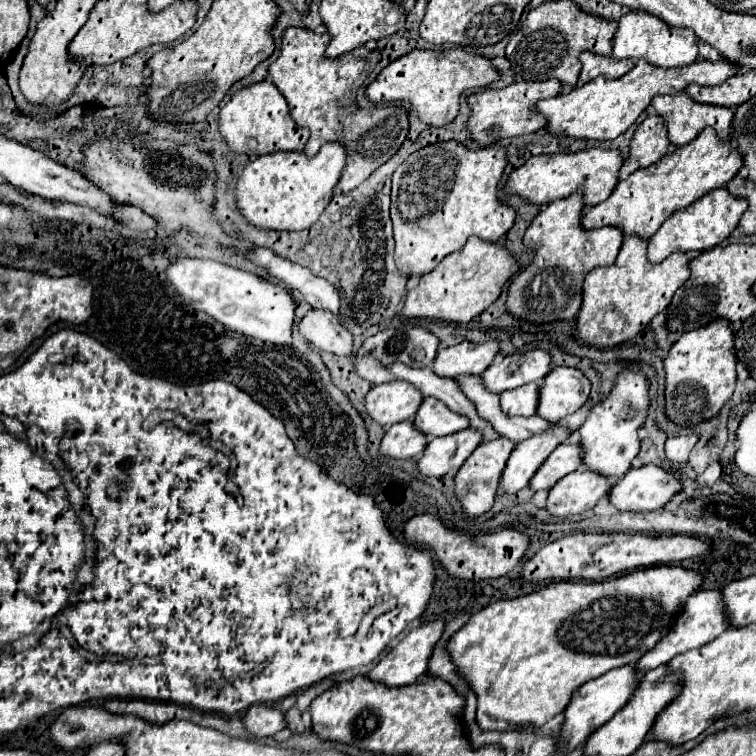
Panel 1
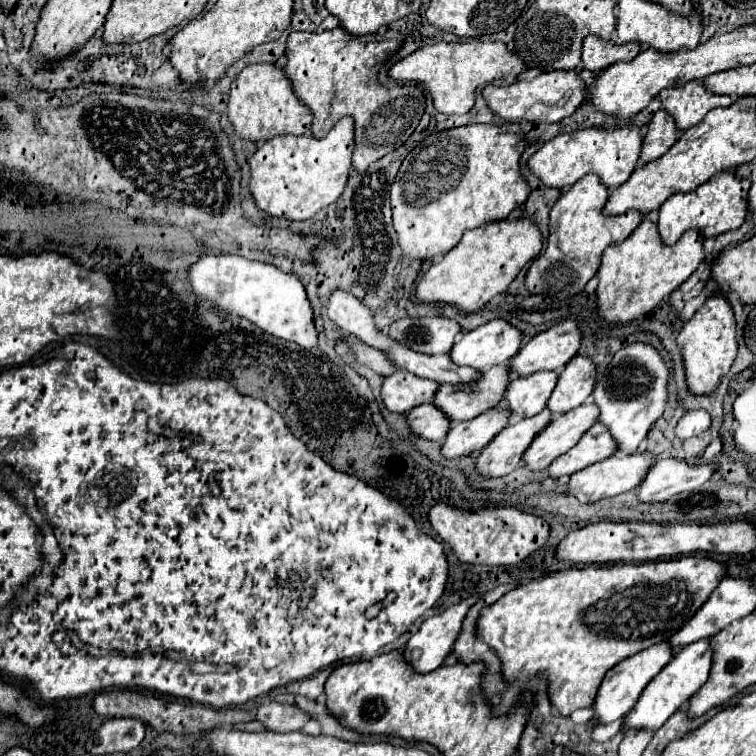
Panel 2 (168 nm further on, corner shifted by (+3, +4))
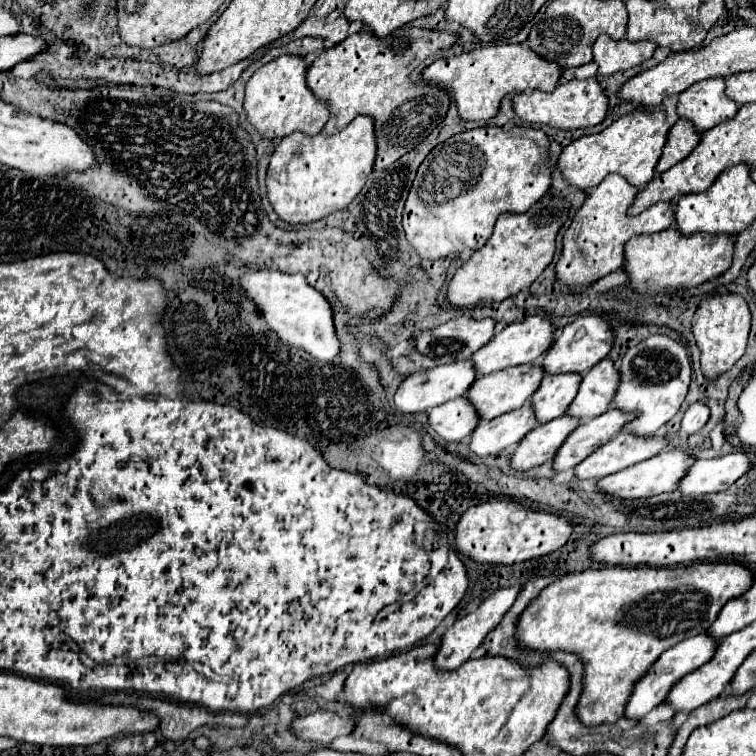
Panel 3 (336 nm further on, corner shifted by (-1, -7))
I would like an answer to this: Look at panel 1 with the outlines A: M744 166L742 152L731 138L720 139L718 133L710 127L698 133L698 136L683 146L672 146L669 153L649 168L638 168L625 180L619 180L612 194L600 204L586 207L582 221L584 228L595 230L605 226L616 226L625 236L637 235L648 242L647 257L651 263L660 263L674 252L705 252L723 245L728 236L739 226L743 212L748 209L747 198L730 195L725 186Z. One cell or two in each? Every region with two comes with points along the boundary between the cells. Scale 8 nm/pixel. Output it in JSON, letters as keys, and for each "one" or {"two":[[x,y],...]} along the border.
{"A":{"two":[[724,187],[715,187],[687,206],[676,209],[662,222],[648,240]]}}

